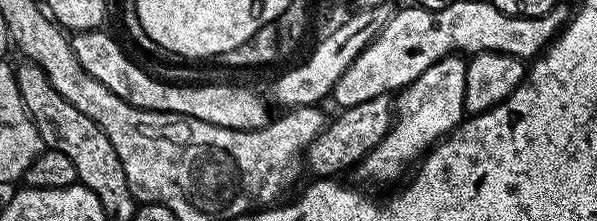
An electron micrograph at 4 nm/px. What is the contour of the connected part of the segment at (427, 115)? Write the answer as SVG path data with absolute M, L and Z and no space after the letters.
M463 55L443 56L403 89L394 100L392 128L386 138L378 142L378 146L374 146L374 150L370 150L370 154L366 154L366 158L360 161L358 172L368 180L388 184L398 179L404 171L407 173L408 164L415 165L432 145L440 143L449 132L455 130L466 116L464 95L467 69Z

